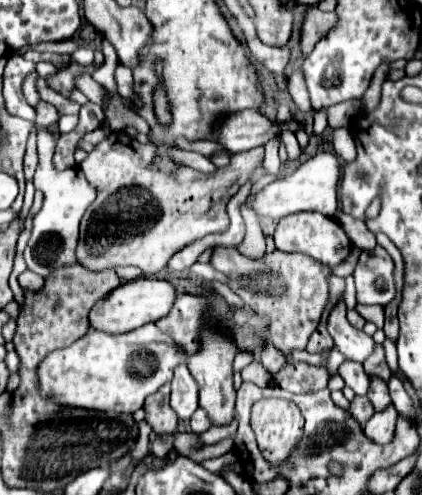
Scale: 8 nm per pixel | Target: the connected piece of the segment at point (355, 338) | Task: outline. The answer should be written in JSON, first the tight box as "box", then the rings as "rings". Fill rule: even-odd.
{"box":[328,302,376,362],"rings":[[[344,302],[338,304],[338,308],[334,308],[330,312],[328,332],[334,338],[336,348],[348,360],[360,362],[360,356],[370,356],[374,352],[374,346],[376,346],[374,340],[368,334],[364,334],[362,330],[356,330],[354,326],[350,326],[350,322],[346,320],[346,306],[344,306]]]}

